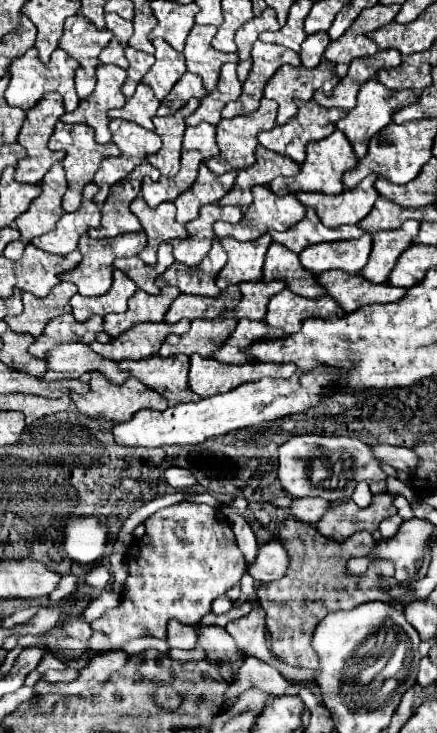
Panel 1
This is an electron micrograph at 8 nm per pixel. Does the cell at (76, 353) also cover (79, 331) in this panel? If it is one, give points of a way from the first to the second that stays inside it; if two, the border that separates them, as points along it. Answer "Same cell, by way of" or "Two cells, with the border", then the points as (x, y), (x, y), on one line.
Two cells, with the border (45, 359), (45, 357), (53, 349), (55, 349), (56, 346), (59, 346), (60, 344), (70, 342), (81, 342), (89, 345)

